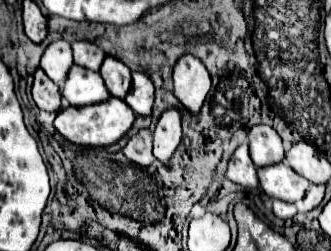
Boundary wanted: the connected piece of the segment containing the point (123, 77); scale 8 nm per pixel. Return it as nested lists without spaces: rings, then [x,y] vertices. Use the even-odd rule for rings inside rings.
[[[106,56],[104,64],[100,68],[100,76],[102,76],[110,96],[124,98],[128,94],[132,76],[130,76],[130,70],[124,68],[124,64],[120,60],[114,60],[112,56]]]

